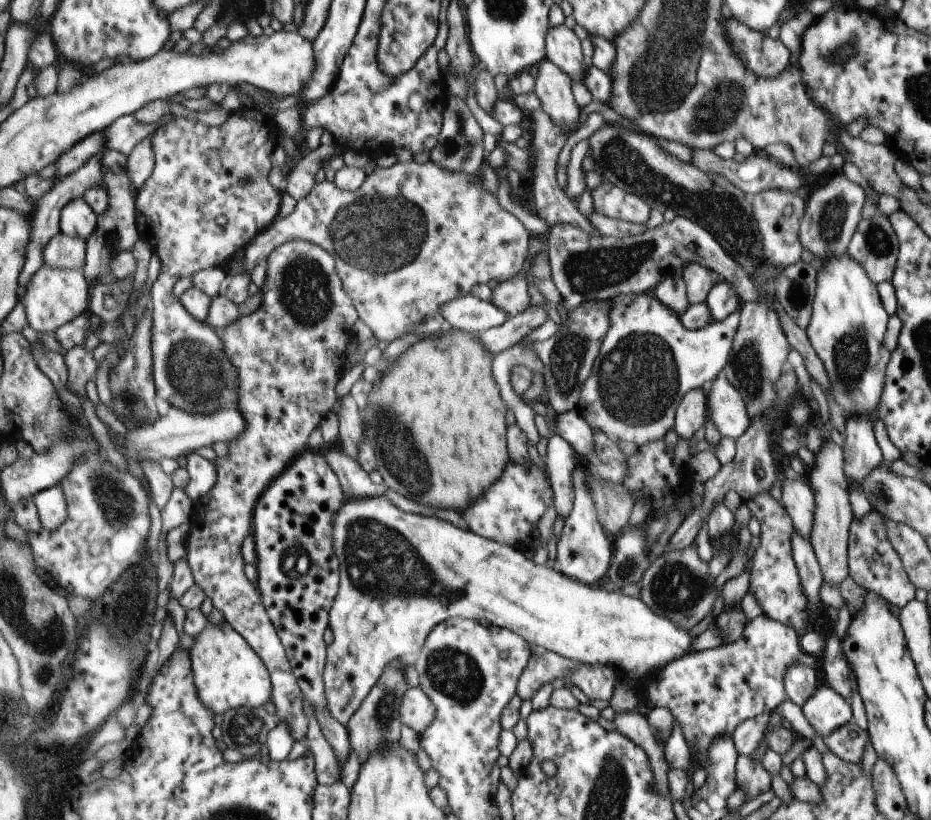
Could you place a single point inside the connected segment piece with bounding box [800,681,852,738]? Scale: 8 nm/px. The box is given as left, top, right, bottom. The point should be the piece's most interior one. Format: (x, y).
(825, 710)

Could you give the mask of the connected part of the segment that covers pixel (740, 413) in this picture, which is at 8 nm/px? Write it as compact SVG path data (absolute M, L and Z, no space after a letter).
M718 376L704 387L706 417L711 420L715 430L719 432L720 438L731 438L735 441L749 425L749 418L743 400L740 395L730 386L724 377Z

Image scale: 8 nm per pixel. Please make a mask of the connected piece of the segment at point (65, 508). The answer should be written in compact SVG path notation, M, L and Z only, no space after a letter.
M60 485L43 490L33 498L44 528L57 530L67 522L67 518L70 517L70 507Z

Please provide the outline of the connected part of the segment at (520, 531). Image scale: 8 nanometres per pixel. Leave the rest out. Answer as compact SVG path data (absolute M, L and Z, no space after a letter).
M511 461L499 482L495 482L475 506L469 506L463 512L463 518L475 534L524 551L531 548L531 532L551 506L554 506L554 486L551 486L547 471L539 466L523 466Z

